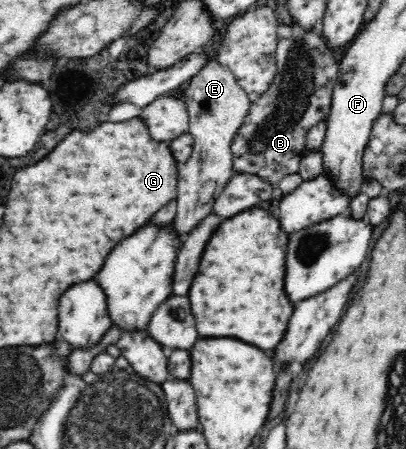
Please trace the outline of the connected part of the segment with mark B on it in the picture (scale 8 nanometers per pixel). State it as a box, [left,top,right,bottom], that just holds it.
[230,25,339,189]

